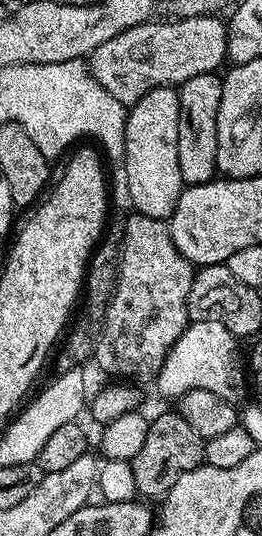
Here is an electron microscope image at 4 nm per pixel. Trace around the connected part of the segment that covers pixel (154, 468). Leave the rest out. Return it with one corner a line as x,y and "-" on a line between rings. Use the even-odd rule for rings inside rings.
178,412
162,414
151,421
148,428
148,440
144,440
144,448
136,452
130,462
132,474
135,476
135,488
143,499
161,500
166,493
180,480
186,470
195,470
204,462
204,440
197,434
196,429
188,424

